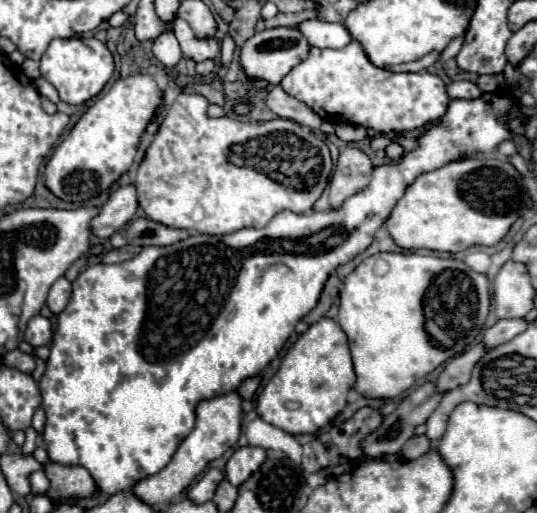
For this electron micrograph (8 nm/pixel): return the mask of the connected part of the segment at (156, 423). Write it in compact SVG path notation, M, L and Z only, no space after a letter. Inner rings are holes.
M506 89L494 91L494 93L482 93L476 99L452 99L450 105L448 105L446 115L438 123L432 123L428 127L428 131L422 133L416 139L416 147L412 151L404 153L404 157L398 163L388 163L388 165L374 167L372 181L366 187L366 191L358 191L358 195L352 195L350 199L346 199L346 203L342 203L342 207L338 207L338 209L312 211L312 213L304 213L304 215L298 215L298 213L292 213L292 211L282 211L264 229L240 229L240 231L234 231L230 235L200 235L200 233L196 233L196 235L190 235L188 241L184 239L184 241L178 241L178 243L174 243L170 247L144 247L130 261L122 261L122 263L114 263L114 265L96 263L96 265L86 267L78 275L78 279L72 283L72 299L70 299L66 309L56 319L56 331L54 331L52 347L50 347L50 357L46 361L46 371L44 371L42 379L40 379L42 407L46 411L46 429L44 429L42 437L44 437L44 443L46 443L50 461L62 463L62 465L82 465L82 467L86 467L90 471L90 475L94 477L98 489L104 491L104 493L110 493L110 495L114 495L118 491L132 489L144 477L158 473L172 459L172 455L176 453L178 445L190 435L190 431L194 427L194 419L196 419L194 417L196 405L202 399L212 399L216 395L224 395L224 393L236 391L238 385L244 379L258 375L278 355L278 351L284 347L286 339L294 331L296 323L306 313L310 313L314 309L314 305L318 303L318 297L322 293L322 287L324 287L328 275L336 267L352 261L358 253L362 253L364 249L370 247L370 243L374 241L374 233L386 223L386 219L388 219L392 207L396 205L396 201L404 195L406 187L420 173L434 171L434 169L438 169L438 167L442 167L442 165L446 165L450 161L458 161L462 153L466 153L466 155L494 153L496 147L502 141L508 141L508 139L516 137L508 129L508 123L500 121L504 115L510 113L510 109L516 103L518 101L514 99L514 95L508 93Z

